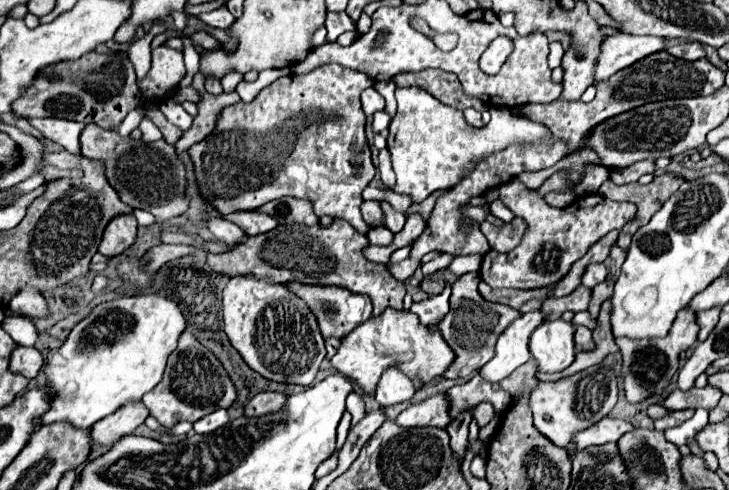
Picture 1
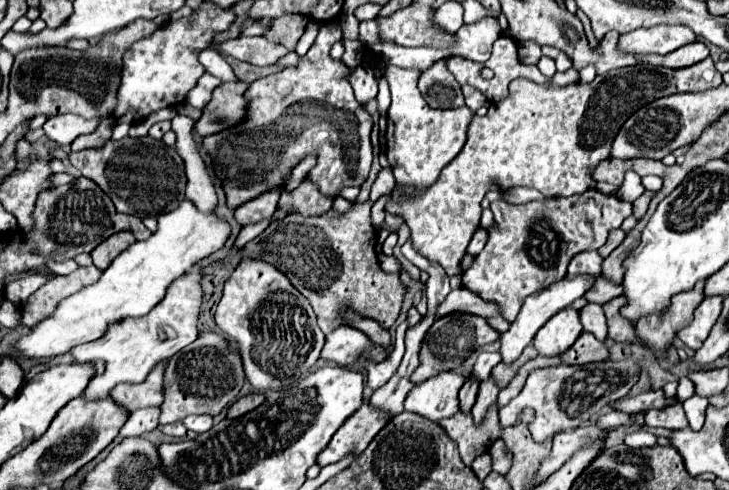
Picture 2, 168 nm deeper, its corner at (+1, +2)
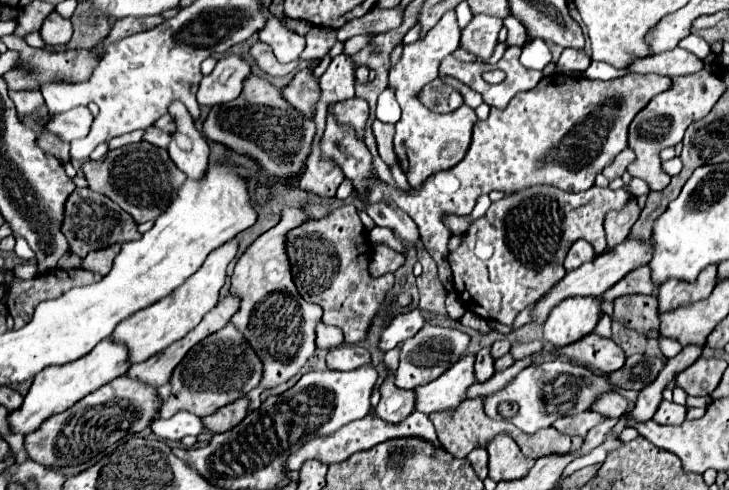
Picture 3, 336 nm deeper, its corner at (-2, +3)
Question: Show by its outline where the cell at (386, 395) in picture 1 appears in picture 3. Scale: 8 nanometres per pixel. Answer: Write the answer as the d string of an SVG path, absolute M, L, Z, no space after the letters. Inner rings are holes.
M344 344L340 348L330 350L326 362L330 370L356 370L360 366L372 364L372 358L370 358L370 352L362 346Z

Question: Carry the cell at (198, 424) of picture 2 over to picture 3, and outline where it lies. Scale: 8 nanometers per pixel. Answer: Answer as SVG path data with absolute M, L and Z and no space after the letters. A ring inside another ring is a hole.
M178 412L176 416L162 420L158 418L152 424L152 432L160 438L168 438L168 440L182 440L184 436L192 434L198 436L204 430L204 424L198 416L190 414L190 412Z

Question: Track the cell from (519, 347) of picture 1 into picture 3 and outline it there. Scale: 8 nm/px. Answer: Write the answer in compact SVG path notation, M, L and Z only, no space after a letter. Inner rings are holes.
M624 240L614 250L606 250L604 254L598 254L592 262L586 262L580 268L566 272L566 276L560 282L556 282L542 298L538 298L538 302L532 306L532 324L542 326L548 314L552 312L552 308L560 300L566 300L572 296L602 296L610 286L614 286L630 270L646 264L646 260L650 260L650 242L640 242L640 240Z

